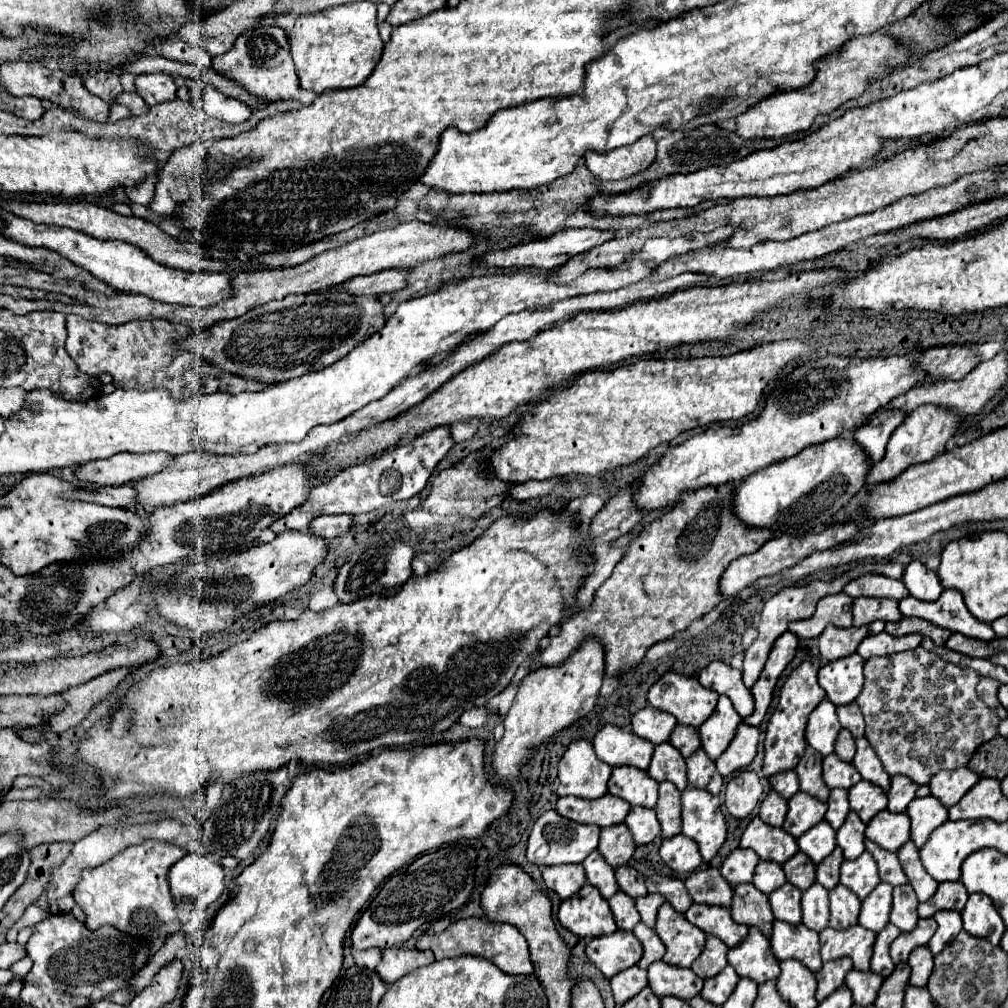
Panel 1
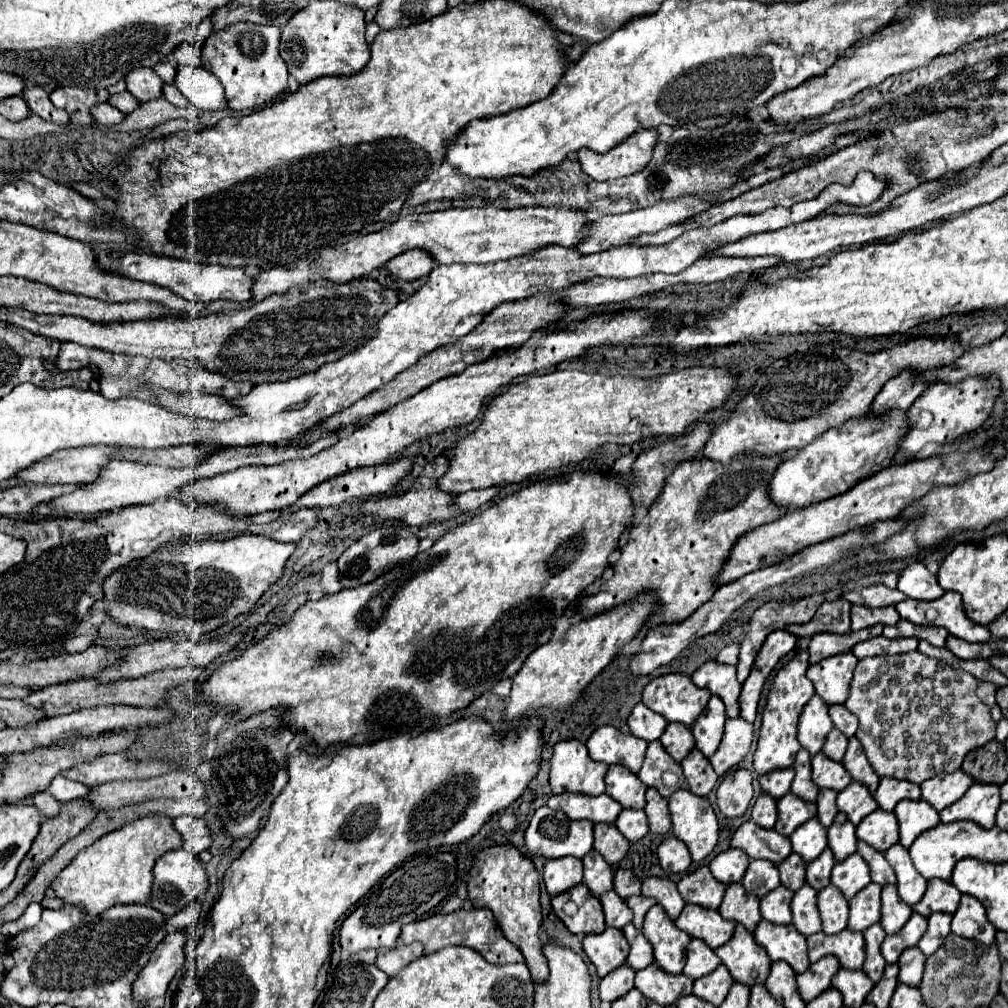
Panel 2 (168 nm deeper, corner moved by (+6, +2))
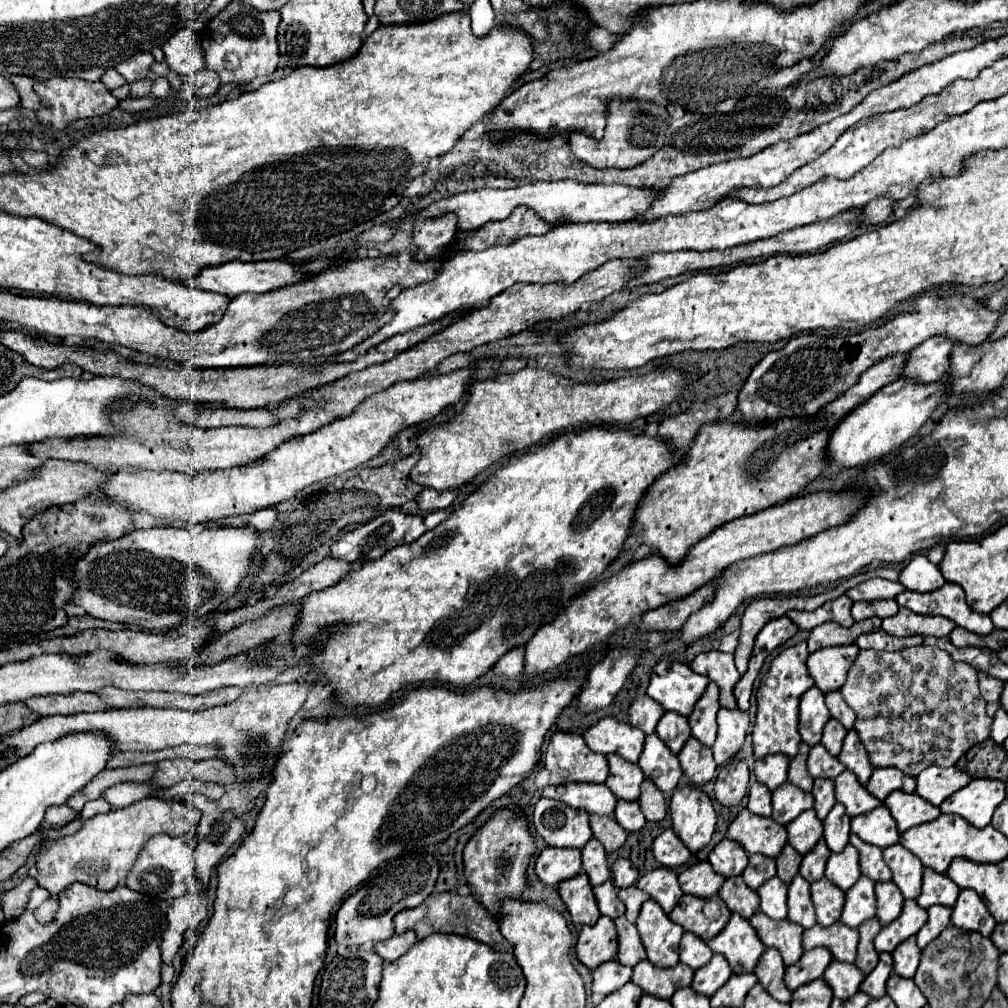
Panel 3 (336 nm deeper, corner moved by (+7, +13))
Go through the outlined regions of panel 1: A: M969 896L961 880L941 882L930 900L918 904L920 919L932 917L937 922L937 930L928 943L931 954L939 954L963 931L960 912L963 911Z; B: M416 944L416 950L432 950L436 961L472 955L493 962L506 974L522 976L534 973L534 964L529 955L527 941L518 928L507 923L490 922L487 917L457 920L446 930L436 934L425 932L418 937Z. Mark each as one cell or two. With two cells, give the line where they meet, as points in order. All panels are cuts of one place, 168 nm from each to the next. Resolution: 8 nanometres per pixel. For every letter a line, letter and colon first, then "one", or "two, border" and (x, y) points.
A: two, border (959, 912), (954, 909), (940, 909), (931, 916)
B: one

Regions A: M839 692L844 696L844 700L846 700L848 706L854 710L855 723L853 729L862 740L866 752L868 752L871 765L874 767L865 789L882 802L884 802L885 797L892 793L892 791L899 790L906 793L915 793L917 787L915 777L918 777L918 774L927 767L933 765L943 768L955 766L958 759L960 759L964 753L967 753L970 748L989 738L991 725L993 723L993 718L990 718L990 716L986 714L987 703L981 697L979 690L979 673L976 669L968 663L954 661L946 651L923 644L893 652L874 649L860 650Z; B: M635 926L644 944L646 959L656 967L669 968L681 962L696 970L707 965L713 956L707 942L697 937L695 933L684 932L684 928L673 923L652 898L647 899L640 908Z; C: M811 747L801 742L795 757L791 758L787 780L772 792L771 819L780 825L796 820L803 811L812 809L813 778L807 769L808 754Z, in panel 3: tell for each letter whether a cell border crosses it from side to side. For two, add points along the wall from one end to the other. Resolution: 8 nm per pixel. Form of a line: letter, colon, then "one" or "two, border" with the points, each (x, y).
A: two, border (874, 768), (876, 766), (893, 766), (914, 778)
B: two, border (684, 932), (679, 942), (679, 961)
C: two, border (787, 780), (804, 791), (811, 792)

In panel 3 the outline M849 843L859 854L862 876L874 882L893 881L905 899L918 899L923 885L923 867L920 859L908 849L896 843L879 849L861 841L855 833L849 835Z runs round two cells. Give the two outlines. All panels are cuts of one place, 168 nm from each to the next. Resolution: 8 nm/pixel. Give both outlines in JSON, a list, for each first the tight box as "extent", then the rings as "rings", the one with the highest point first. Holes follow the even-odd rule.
[{"extent":[849,833,892,882],"rings":[[[855,833],[849,835],[849,843],[859,854],[859,864],[862,876],[869,877],[874,882],[888,882],[892,873],[883,859],[882,849],[861,841]]]},{"extent":[882,843,923,899],"rings":[[[896,843],[882,850],[884,862],[892,873],[893,884],[905,899],[918,899],[923,885],[923,867],[920,859]]]}]

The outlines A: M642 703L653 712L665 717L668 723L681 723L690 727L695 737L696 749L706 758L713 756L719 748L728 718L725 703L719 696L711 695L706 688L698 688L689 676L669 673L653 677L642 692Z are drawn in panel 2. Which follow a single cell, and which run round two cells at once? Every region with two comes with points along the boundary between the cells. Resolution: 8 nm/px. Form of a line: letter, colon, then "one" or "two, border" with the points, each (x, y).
A: two, border (711, 695), (705, 709), (689, 726)

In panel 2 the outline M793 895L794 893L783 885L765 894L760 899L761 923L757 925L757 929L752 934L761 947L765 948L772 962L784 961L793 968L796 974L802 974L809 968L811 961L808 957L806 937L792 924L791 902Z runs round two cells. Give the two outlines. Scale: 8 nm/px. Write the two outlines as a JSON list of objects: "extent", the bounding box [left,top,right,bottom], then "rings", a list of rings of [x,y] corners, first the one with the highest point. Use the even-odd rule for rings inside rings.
[{"extent":[760,885,794,924],"rings":[[[783,885],[765,894],[760,899],[762,919],[769,920],[773,924],[791,924],[793,895],[794,893]]]},{"extent":[752,919,809,974],"rings":[[[761,919],[757,929],[752,932],[755,940],[765,948],[772,962],[784,961],[796,974],[802,974],[809,968],[806,937],[793,924],[773,924]]]}]

